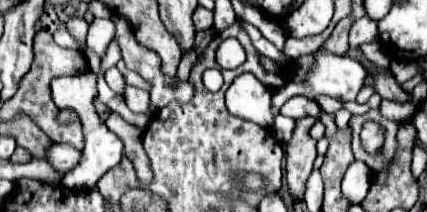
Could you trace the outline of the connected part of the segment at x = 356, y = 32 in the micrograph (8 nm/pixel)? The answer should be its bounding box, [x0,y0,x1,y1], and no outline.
[349,16,379,50]

